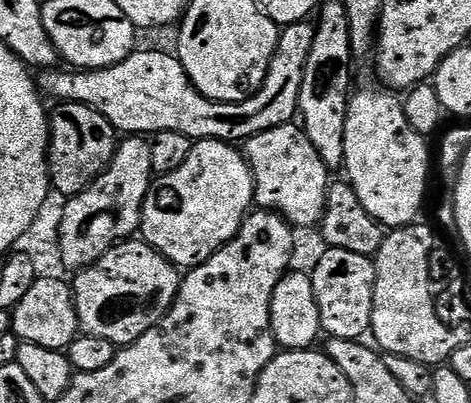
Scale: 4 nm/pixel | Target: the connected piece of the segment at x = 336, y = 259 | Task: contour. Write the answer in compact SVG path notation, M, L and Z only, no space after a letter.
M327 248L319 256L315 269L309 272L313 292L317 294L317 306L321 310L323 332L333 340L363 340L370 333L373 318L373 294L375 293L375 261L372 257L353 254L353 250Z

